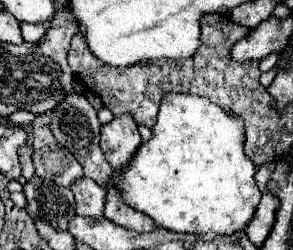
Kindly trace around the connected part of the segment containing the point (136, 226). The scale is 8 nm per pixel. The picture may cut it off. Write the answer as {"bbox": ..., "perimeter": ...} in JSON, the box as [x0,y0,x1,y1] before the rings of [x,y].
{"bbox":[105,186,157,232],"perimeter":[[[113,186],[107,192],[107,202],[105,202],[105,218],[111,220],[117,226],[123,226],[127,230],[135,230],[135,232],[151,232],[157,226],[153,224],[153,220],[149,220],[149,216],[133,210],[131,206],[123,204],[119,200],[119,194],[113,190]]]}

